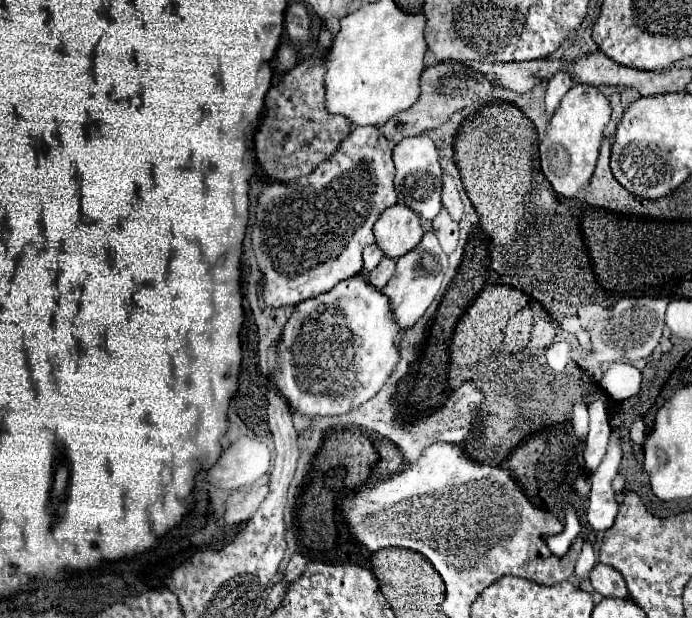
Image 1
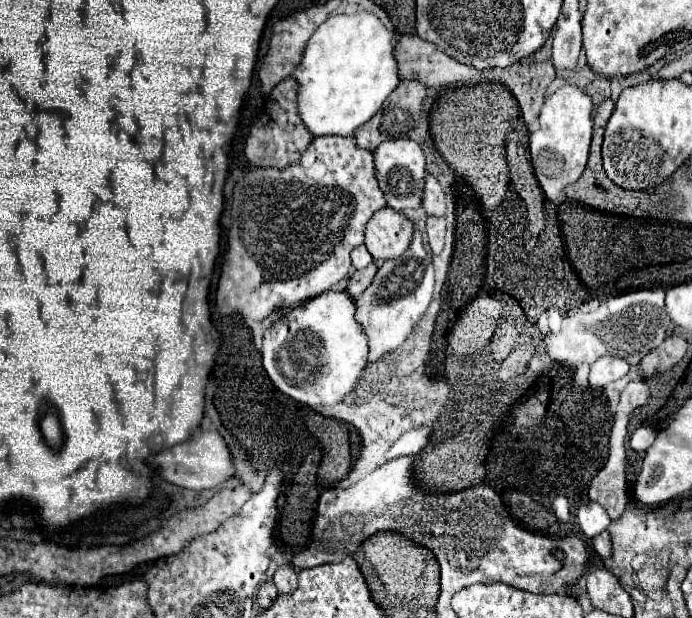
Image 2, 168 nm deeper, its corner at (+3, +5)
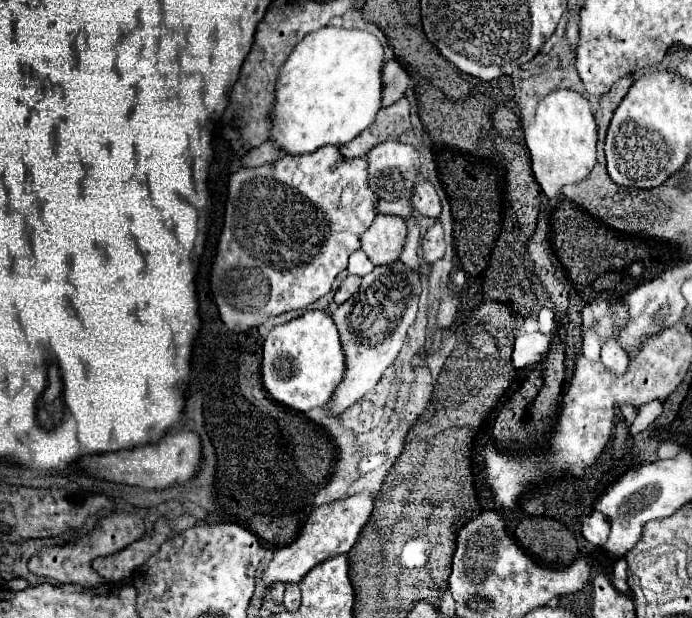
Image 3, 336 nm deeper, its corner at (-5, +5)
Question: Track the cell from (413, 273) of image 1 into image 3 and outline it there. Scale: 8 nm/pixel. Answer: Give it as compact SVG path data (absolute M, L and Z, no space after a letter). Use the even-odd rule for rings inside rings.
M402 260L376 266L370 274L362 278L360 290L346 300L342 306L334 308L334 322L338 324L338 332L342 336L342 348L346 348L346 380L334 392L330 412L340 416L348 406L360 400L368 390L372 390L384 370L392 366L396 360L408 328L414 324L418 312L418 300L422 292L422 276L420 272L412 270Z

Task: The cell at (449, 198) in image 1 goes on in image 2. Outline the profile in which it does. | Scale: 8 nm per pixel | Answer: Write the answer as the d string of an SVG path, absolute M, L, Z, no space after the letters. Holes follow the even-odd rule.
M426 176L424 180L424 196L422 196L422 208L428 216L444 216L446 204L444 204L444 192L438 180L434 176Z

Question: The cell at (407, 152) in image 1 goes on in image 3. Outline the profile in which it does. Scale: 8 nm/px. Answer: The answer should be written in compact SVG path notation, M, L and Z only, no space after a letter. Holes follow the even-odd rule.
M388 140L388 142L374 146L368 152L366 158L368 158L370 186L374 188L374 192L378 192L380 198L384 198L388 202L394 202L394 200L400 200L400 198L412 200L414 184L416 184L418 170L420 170L420 154L414 146L402 144L402 142L396 142L396 140Z

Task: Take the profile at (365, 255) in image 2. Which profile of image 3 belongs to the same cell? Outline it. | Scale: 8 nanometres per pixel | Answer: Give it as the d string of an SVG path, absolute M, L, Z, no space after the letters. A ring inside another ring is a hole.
M358 250L358 252L354 252L354 254L350 256L350 260L348 260L348 272L350 272L350 274L366 276L366 274L372 272L372 270L374 270L374 264L372 264L372 260L366 256L366 252Z

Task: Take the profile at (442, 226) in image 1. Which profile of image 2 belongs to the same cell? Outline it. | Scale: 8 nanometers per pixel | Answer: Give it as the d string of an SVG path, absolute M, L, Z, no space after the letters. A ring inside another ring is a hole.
M428 218L426 220L426 234L432 254L440 254L444 248L444 232L446 232L446 220L444 218Z

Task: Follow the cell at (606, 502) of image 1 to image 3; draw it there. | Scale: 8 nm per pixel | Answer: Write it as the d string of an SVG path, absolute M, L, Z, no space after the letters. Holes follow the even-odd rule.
M596 510L582 520L582 534L590 544L602 546L610 536L610 520Z

